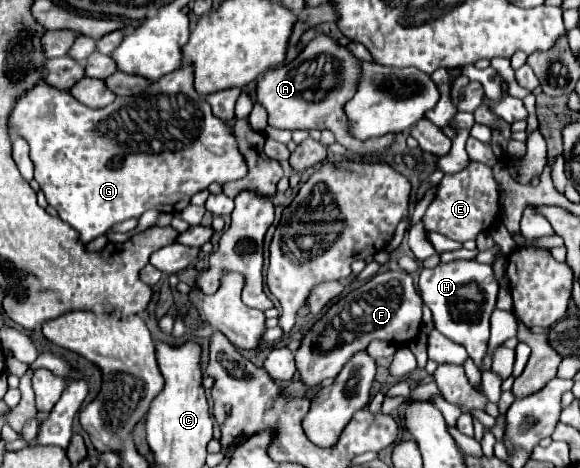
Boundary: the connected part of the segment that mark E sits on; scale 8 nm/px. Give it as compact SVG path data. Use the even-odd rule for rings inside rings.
M470 162L462 172L444 176L436 186L434 200L422 216L424 228L444 234L446 238L466 242L476 240L480 232L488 232L500 218L500 182L494 178L492 168L486 164Z

